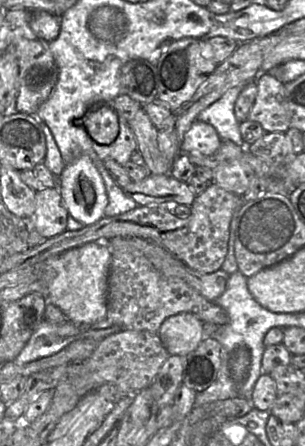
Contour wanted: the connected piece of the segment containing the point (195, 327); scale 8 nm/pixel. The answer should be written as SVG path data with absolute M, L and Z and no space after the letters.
M191 313L167 318L158 332L170 355L188 356L206 337L204 323Z

